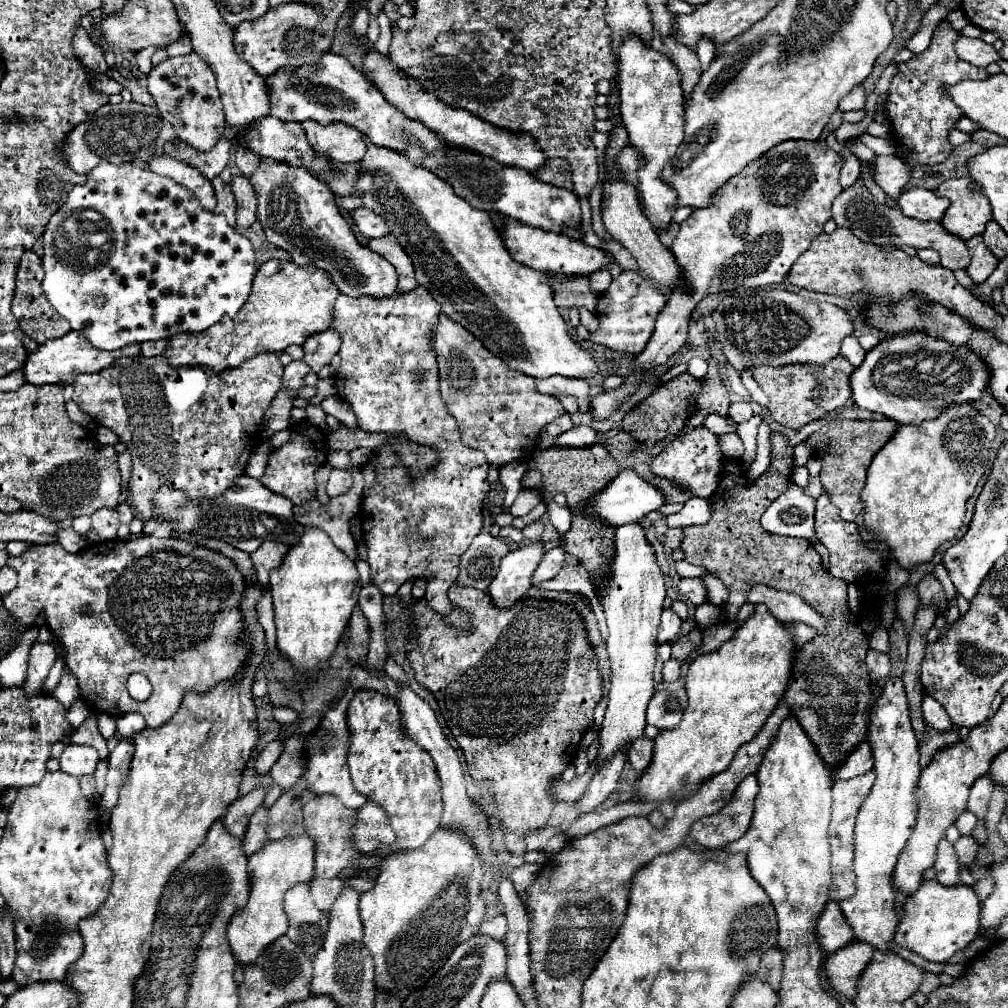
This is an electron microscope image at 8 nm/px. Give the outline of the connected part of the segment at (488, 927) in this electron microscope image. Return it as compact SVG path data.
M498 915L490 921L484 921L482 927L480 927L480 933L482 935L488 935L492 939L504 939L504 935L508 933L508 921L506 921L506 915Z

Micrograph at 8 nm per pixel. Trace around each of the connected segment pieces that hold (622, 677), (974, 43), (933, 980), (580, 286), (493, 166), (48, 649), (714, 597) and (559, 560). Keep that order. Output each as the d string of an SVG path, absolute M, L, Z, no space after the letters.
M626 523L624 527L616 527L616 557L612 563L612 577L600 585L602 589L598 591L600 603L604 607L606 619L608 619L608 659L610 659L610 693L608 693L608 709L604 717L604 725L600 729L600 765L612 757L618 749L630 745L634 739L644 735L646 727L646 707L648 701L654 695L654 681L652 681L652 671L654 671L654 661L656 661L656 631L660 625L660 613L662 613L662 601L666 597L666 581L664 581L664 571L656 563L656 553L652 545L648 543L642 525L636 523Z
M960 37L956 41L956 53L960 59L976 67L988 67L990 63L998 63L1002 59L1000 53L992 45L984 43L982 39L968 39L968 37Z
M924 973L924 979L922 979L922 983L920 983L920 993L928 995L928 993L932 993L938 985L940 985L940 979L938 979L936 973Z
M572 279L572 281L564 281L560 283L552 283L556 293L554 293L554 301L558 307L586 307L586 309L594 309L598 295L590 289L590 281L588 279Z
M324 53L320 65L300 67L300 71L282 71L268 79L266 87L272 103L272 117L298 123L304 119L314 119L324 125L332 121L348 123L364 133L374 145L388 147L392 151L396 149L406 155L410 163L420 167L424 165L428 171L450 183L454 193L476 209L496 211L518 219L520 223L554 233L562 233L562 229L576 227L580 223L580 201L574 197L574 191L548 185L524 169L502 165L492 157L464 147L452 147L438 139L438 135L424 123L408 119L400 109L386 103L376 85L336 53Z
M34 643L30 649L30 659L28 659L28 683L24 691L28 695L42 693L42 683L50 671L50 667L56 661L56 651L52 643Z
M704 575L702 579L704 579L706 589L708 589L709 602L716 606L725 604L729 595L728 587L714 575Z
M556 547L552 551L548 551L544 555L544 559L540 561L534 577L532 577L532 585L540 583L540 581L546 581L546 579L552 579L564 565L564 559L566 559L566 553L562 547Z

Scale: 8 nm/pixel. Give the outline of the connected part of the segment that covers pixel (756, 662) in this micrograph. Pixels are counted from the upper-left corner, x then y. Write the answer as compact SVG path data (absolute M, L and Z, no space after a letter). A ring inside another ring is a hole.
M756 605L756 611L746 619L746 623L736 631L734 639L726 641L720 649L708 655L700 655L690 663L690 671L686 675L686 693L688 693L688 707L684 711L682 723L676 729L660 731L654 741L654 757L650 767L640 775L636 783L636 791L642 801L658 803L658 809L664 813L666 819L674 815L674 795L690 785L700 785L706 779L722 773L734 759L734 753L756 737L764 721L772 715L776 705L786 693L792 673L792 659L794 659L794 635L780 623L766 605Z

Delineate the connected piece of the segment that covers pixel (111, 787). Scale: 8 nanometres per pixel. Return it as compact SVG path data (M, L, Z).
M120 741L114 751L108 753L106 761L108 761L108 775L106 775L106 793L104 793L104 807L110 813L112 807L118 801L118 791L122 787L122 783L126 781L128 773L130 773L130 761L134 755L134 745L130 741Z

